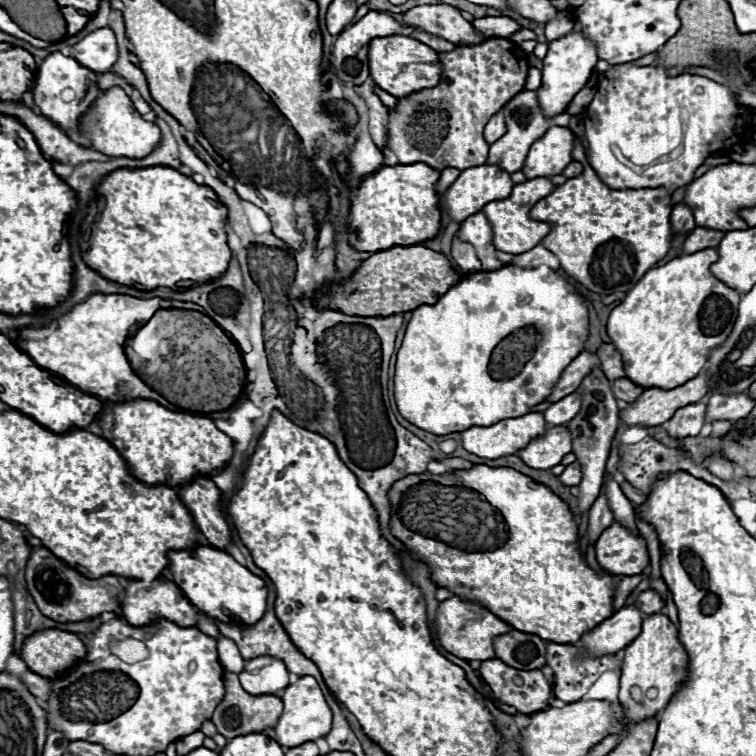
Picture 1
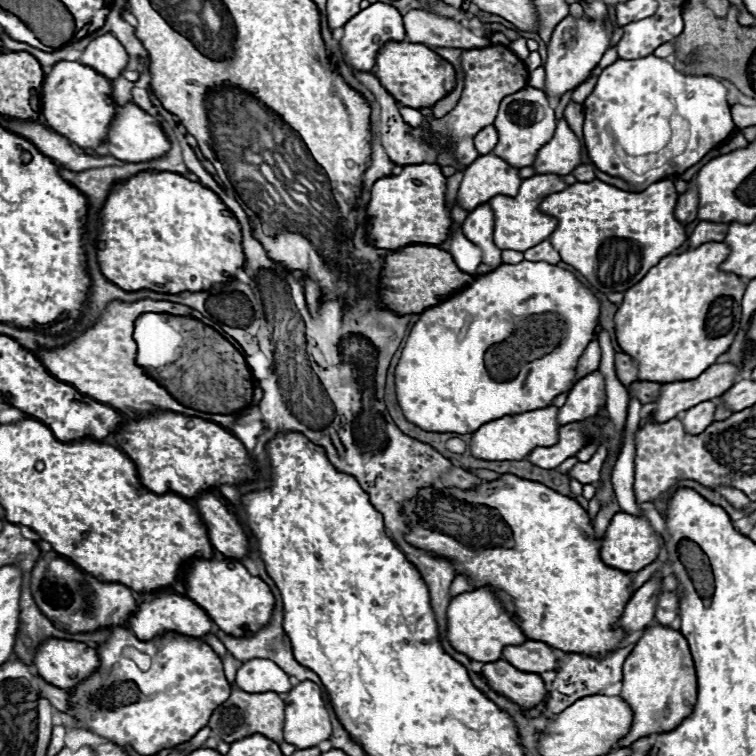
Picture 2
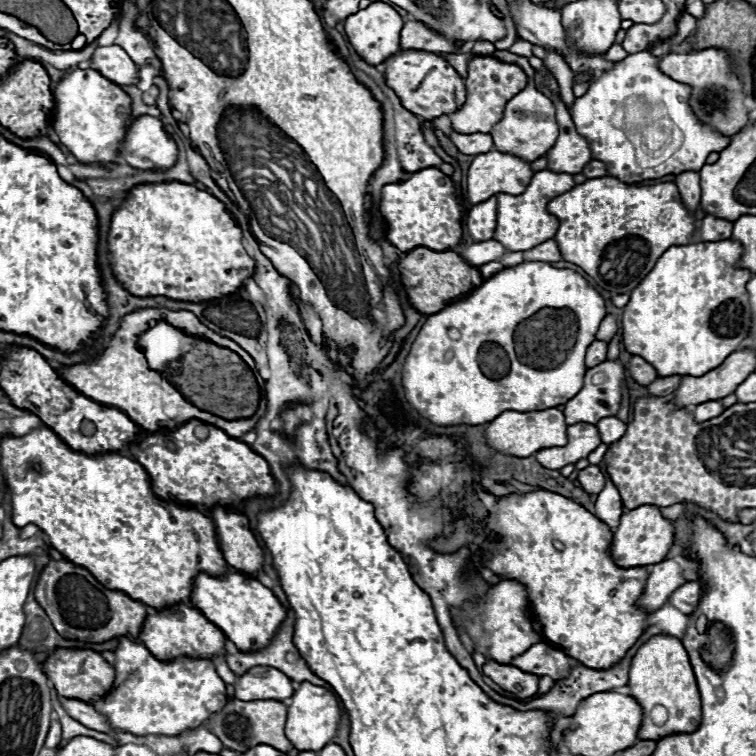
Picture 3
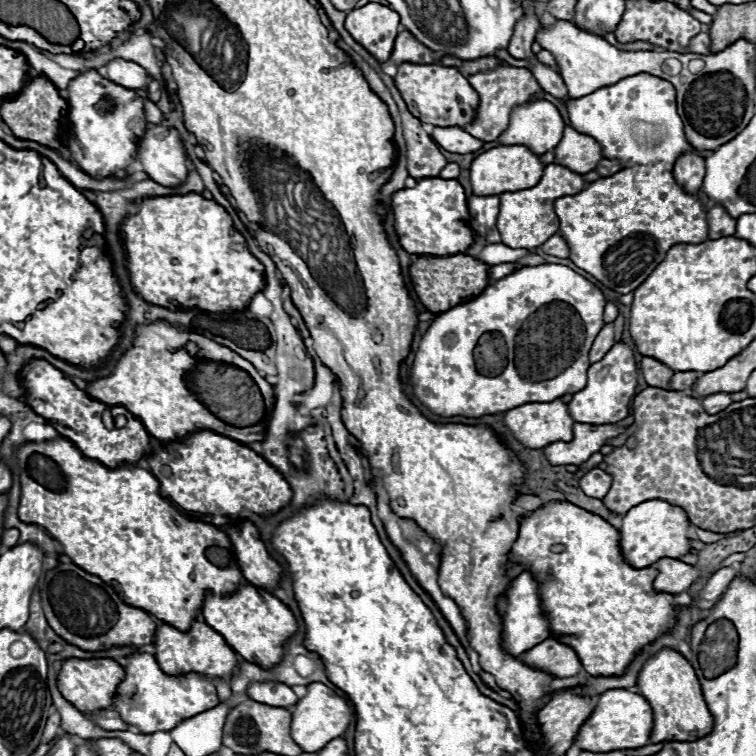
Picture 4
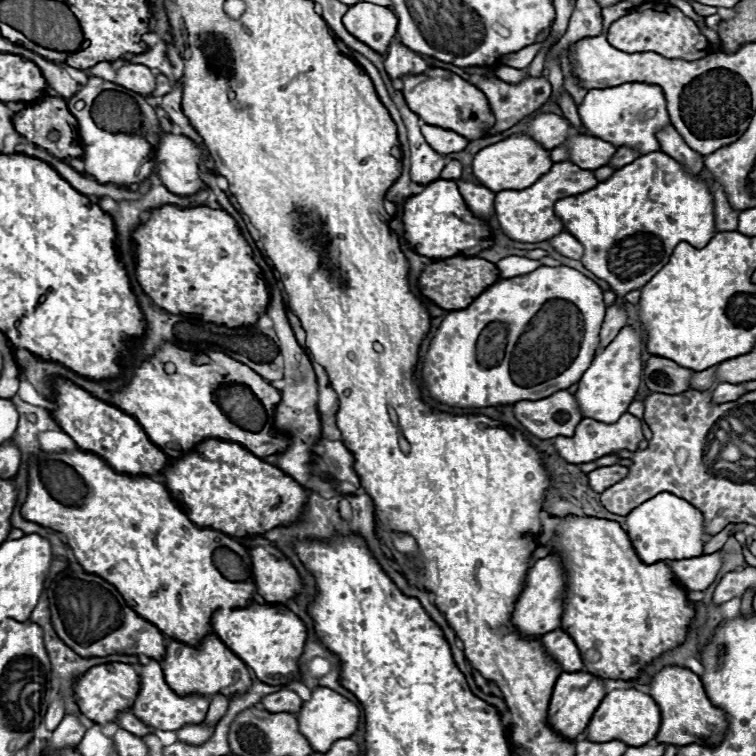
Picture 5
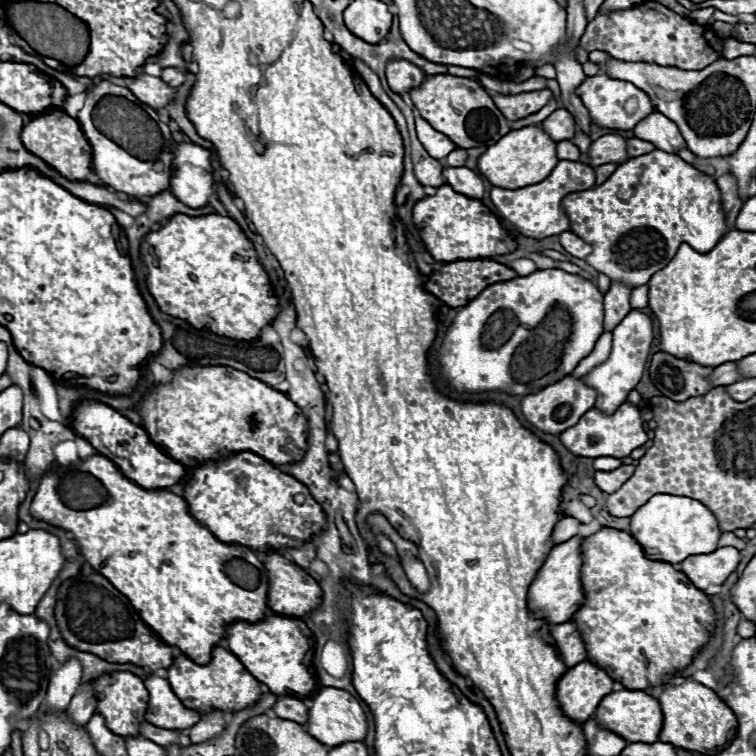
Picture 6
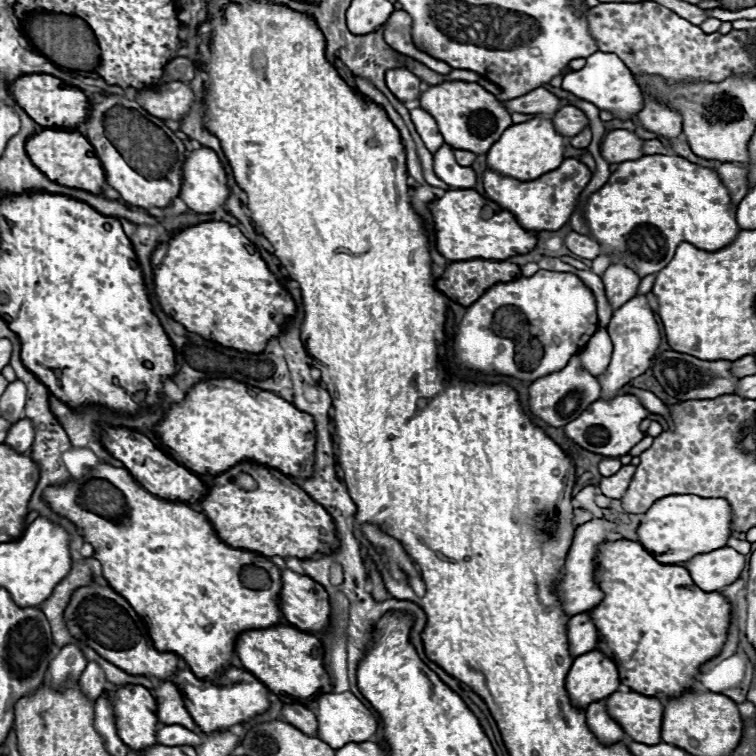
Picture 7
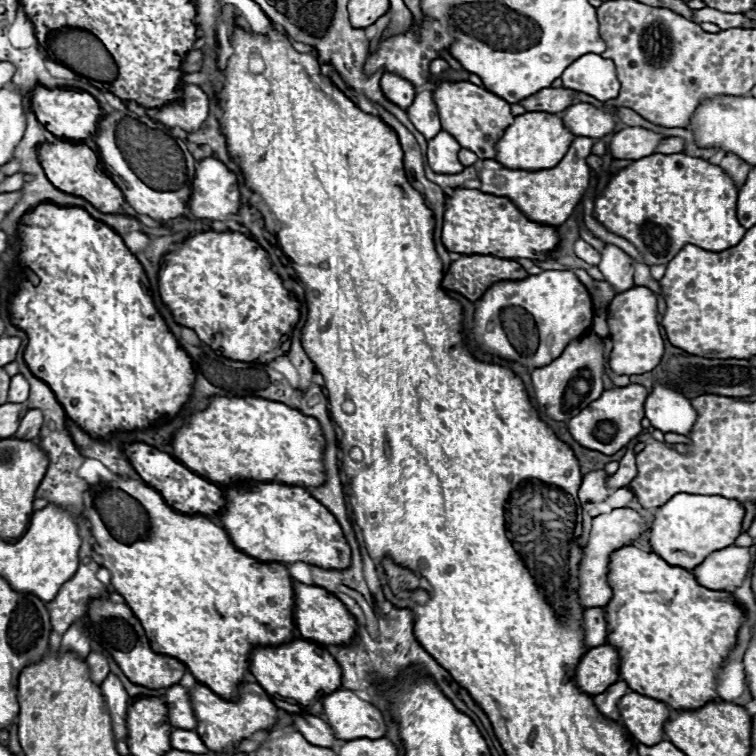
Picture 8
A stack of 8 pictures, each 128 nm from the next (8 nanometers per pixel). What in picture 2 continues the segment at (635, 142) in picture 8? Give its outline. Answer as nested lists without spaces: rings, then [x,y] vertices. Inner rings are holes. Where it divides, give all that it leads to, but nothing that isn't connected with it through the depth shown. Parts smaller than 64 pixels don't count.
[[[540,66],[540,68],[536,68],[536,70],[532,70],[530,72],[530,78],[528,78],[528,86],[532,86],[532,88],[540,88],[540,90],[544,90],[544,80],[546,80],[546,76],[544,76],[544,68]],[[564,118],[558,120],[554,138],[538,150],[534,168],[536,172],[560,172],[560,176],[570,174],[582,164],[582,144],[572,132]]]

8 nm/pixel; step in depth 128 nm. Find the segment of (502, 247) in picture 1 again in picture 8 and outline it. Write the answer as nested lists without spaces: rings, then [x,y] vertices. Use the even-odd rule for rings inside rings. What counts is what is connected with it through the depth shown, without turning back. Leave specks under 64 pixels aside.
[[[580,136],[573,140],[568,154],[560,160],[558,166],[548,170],[512,170],[502,166],[496,160],[486,160],[484,170],[480,172],[482,192],[494,194],[494,196],[506,196],[510,198],[530,220],[548,224],[548,226],[560,226],[576,208],[580,198],[584,196],[588,182],[590,182],[590,168],[586,164],[586,158],[592,154],[594,141],[592,138]],[[556,182],[556,184],[550,184]],[[556,186],[556,188],[554,188]]]

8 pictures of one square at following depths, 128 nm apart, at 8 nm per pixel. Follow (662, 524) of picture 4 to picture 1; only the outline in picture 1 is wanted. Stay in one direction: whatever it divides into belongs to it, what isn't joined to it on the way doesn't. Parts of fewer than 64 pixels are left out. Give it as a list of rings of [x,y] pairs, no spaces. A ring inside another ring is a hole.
[[[614,522],[600,534],[596,542],[596,558],[610,574],[624,576],[640,574],[650,564],[646,540],[620,522]]]

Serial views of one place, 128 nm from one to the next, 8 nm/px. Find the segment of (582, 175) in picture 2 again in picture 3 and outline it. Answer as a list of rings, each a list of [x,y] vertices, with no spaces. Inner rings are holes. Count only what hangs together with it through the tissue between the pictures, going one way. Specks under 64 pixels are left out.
[[[592,160],[590,164],[586,164],[586,168],[582,170],[582,174],[584,174],[586,178],[602,178],[602,176],[608,176],[606,164],[600,162],[600,160]]]

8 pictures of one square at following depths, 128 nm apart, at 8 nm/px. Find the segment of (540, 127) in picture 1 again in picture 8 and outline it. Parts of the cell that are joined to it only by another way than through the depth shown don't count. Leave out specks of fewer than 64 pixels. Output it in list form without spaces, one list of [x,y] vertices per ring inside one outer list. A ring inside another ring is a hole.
[[[572,104],[560,116],[564,116],[564,124],[576,132],[576,136],[602,138],[610,134],[616,126],[616,116],[606,108],[596,108],[592,104]]]

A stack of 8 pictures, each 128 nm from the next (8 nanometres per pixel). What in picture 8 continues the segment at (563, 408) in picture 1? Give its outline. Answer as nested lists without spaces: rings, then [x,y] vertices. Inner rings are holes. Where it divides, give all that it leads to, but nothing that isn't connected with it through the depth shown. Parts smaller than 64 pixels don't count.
[[[634,286],[626,292],[614,296],[608,306],[608,324],[610,324],[610,338],[612,338],[612,352],[610,352],[610,368],[616,374],[644,374],[650,372],[664,354],[664,340],[660,334],[658,324],[658,298],[652,290],[644,286]]]

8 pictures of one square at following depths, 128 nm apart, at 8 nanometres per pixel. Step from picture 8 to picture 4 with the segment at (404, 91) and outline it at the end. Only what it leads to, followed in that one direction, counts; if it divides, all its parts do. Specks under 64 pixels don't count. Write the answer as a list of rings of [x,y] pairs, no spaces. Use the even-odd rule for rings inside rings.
[[[402,30],[396,36],[390,62],[396,64],[396,66],[400,66],[402,62],[410,62],[410,64],[432,64],[434,62],[434,52],[428,50],[428,48],[424,48],[424,44],[420,44],[408,30]]]

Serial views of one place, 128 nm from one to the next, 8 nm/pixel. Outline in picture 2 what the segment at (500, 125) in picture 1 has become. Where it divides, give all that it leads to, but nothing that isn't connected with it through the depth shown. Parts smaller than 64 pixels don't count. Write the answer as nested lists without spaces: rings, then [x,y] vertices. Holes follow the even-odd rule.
[[[486,126],[484,130],[480,130],[476,136],[474,136],[474,148],[480,152],[492,152],[494,146],[496,146],[496,140],[498,140],[498,132],[494,126]]]

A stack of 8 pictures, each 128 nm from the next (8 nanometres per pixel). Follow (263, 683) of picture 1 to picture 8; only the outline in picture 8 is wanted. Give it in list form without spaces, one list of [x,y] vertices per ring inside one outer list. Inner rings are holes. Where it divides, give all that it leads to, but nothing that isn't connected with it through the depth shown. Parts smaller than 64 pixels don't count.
[[[294,716],[294,724],[296,724],[296,730],[304,734],[304,738],[314,746],[332,748],[336,742],[332,728],[318,716]]]

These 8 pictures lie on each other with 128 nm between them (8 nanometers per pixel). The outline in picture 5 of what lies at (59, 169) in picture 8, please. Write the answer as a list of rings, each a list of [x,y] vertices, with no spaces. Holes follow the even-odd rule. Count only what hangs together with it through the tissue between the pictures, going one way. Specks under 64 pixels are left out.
[[[44,96],[40,98],[38,102],[32,102],[28,104],[22,112],[14,114],[14,128],[18,130],[18,134],[22,134],[28,142],[36,144],[38,148],[46,150],[48,154],[52,154],[54,158],[58,160],[64,160],[68,162],[70,158],[82,158],[84,154],[84,148],[82,144],[76,146],[76,136],[78,136],[78,124],[76,124],[76,118],[68,112],[66,108],[66,102],[60,100],[60,98],[54,98],[54,96]],[[56,132],[58,138],[52,140],[50,134]]]

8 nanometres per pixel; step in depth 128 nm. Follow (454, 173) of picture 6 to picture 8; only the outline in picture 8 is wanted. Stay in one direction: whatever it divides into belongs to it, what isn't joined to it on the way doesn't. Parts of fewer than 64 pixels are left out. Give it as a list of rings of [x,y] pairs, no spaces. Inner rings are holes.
[[[440,130],[432,140],[428,140],[428,164],[434,172],[460,172],[464,168],[458,162],[460,144],[454,136]]]

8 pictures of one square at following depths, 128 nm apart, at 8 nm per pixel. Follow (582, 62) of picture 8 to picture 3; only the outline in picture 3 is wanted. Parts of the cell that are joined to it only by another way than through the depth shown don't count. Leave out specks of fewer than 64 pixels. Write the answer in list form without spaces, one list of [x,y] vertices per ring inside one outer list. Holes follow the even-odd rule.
[[[636,52],[636,54],[628,54],[624,60],[620,60],[612,70],[604,72],[604,76],[600,80],[596,80],[594,84],[590,84],[588,92],[580,98],[574,100],[572,108],[570,108],[570,116],[576,124],[576,130],[588,140],[590,150],[592,150],[592,158],[594,160],[604,160],[608,164],[608,174],[616,176],[624,182],[642,182],[642,180],[654,180],[654,178],[662,178],[668,174],[680,174],[686,170],[700,170],[708,158],[710,152],[720,152],[728,146],[728,138],[726,136],[716,136],[716,132],[712,132],[712,128],[704,128],[704,124],[700,124],[696,120],[696,116],[692,116],[692,110],[688,108],[688,96],[690,96],[690,88],[686,84],[680,84],[668,76],[664,76],[654,64],[656,64],[656,56],[648,54],[648,52]],[[626,108],[644,108],[644,112],[650,112],[648,120],[644,126],[630,126],[626,120]],[[672,130],[678,130],[680,134],[684,134],[684,142],[680,146],[680,150],[676,150],[674,154],[670,154],[670,158],[655,166],[642,166],[640,158],[644,160],[644,154],[648,154],[646,150],[658,150],[658,146],[668,144],[672,138]]]

